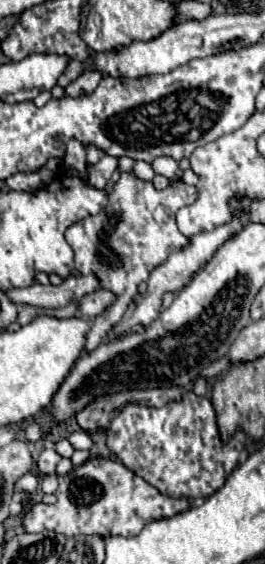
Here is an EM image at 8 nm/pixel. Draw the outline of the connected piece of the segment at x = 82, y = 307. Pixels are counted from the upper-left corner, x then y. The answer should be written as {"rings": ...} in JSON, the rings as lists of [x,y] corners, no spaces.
{"rings":[[[97,289],[79,301],[79,311],[83,313],[83,317],[95,317],[105,311],[109,303],[113,303],[113,293],[107,289]]]}

